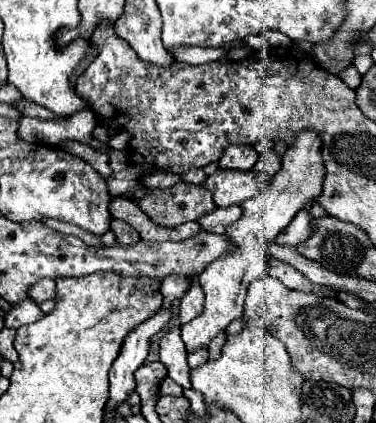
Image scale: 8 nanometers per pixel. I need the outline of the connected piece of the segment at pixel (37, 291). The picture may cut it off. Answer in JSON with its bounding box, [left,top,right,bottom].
[29,280,55,304]

